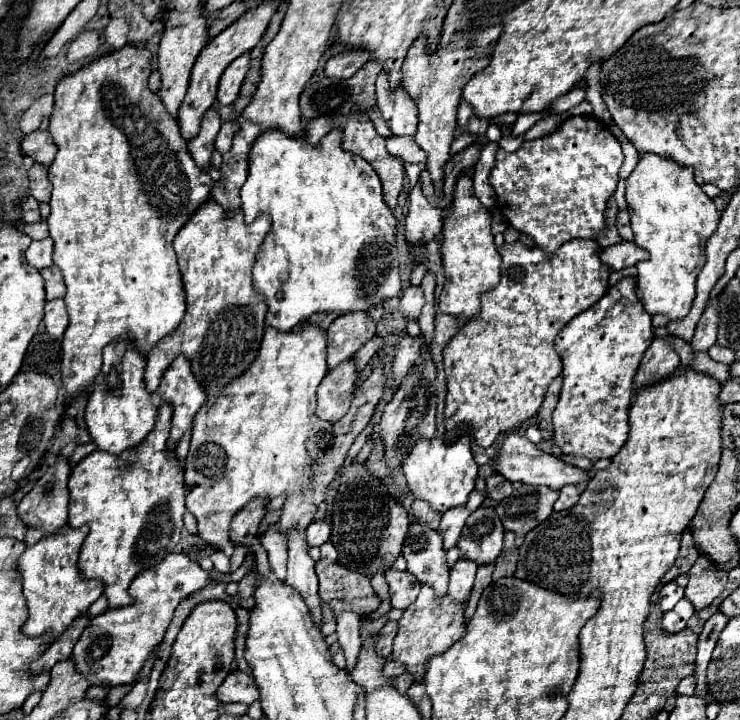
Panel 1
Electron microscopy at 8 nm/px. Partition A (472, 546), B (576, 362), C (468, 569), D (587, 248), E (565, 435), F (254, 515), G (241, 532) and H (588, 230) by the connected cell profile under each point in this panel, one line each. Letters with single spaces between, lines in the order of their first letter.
A
B E
C
D
F G
H

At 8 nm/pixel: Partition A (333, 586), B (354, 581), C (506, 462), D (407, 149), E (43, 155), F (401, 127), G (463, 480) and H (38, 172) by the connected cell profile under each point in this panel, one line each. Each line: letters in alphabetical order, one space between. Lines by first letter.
A B
C
D
E
F
G
H

